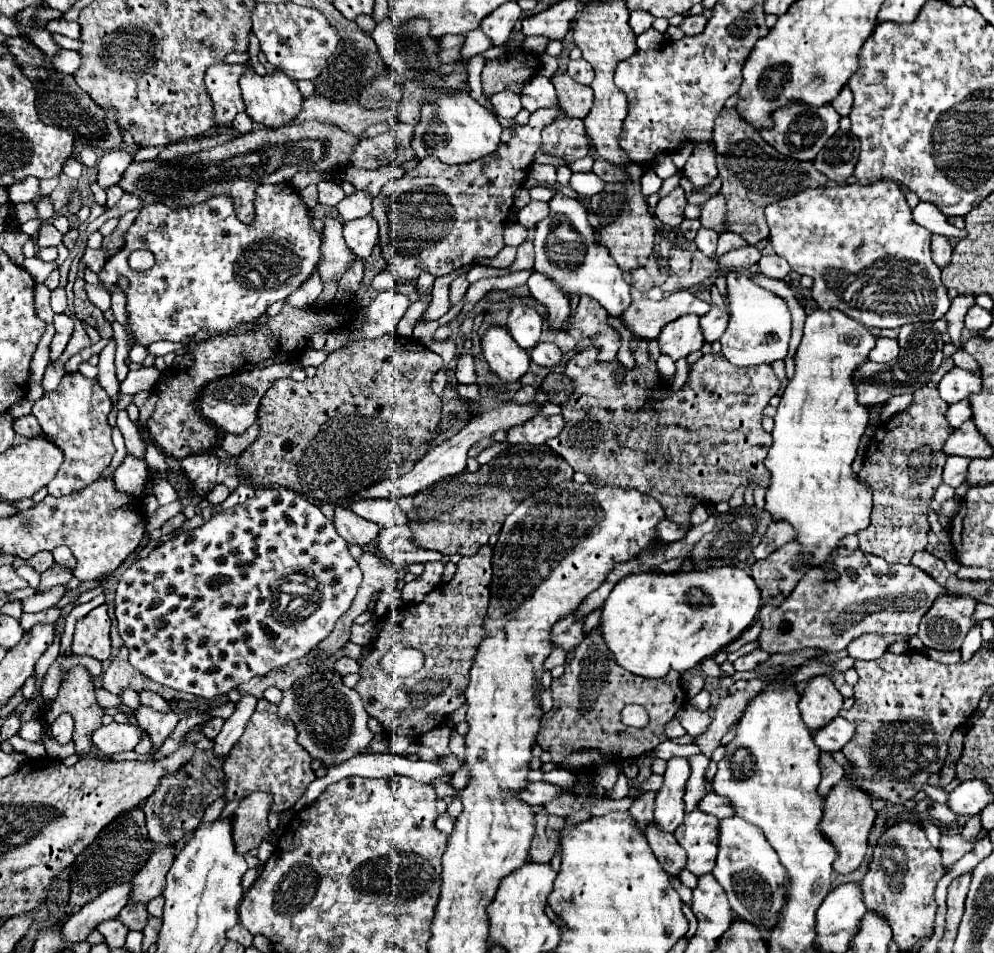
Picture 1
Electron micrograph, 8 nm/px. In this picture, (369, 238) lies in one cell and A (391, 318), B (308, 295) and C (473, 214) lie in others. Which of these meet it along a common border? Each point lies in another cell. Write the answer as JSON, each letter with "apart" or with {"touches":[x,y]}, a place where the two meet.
{"A":"apart","B":"apart","C":{"touches":[378,227]}}

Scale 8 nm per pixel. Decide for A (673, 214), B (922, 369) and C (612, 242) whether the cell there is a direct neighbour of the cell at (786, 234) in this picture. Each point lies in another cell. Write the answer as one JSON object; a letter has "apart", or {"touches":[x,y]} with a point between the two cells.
{"A":"apart","B":{"touches":[915,322]},"C":"apart"}

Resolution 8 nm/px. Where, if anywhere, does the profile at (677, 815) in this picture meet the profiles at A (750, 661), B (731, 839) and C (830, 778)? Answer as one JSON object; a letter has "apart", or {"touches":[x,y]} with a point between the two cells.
{"A":"apart","B":"apart","C":"apart"}

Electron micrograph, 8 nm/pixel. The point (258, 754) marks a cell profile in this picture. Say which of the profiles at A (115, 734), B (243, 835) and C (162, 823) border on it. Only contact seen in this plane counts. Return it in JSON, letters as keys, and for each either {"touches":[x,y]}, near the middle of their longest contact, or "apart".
{"A":"apart","B":{"touches":[263,791]},"C":{"touches":[224,775]}}

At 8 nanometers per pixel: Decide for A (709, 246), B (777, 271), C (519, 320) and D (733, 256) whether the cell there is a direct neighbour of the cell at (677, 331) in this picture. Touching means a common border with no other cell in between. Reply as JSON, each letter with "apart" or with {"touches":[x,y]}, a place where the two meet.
{"A":"apart","B":"apart","C":"apart","D":"apart"}

